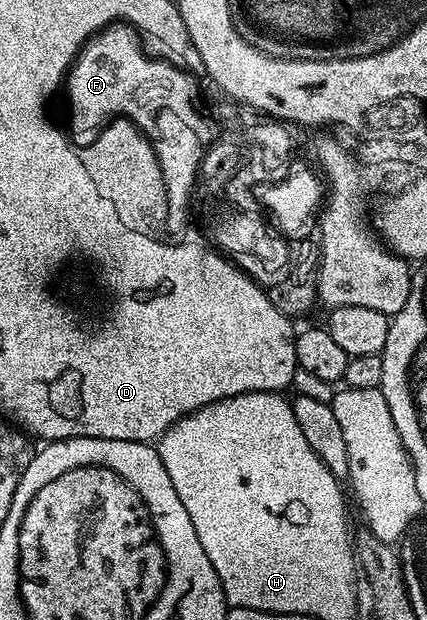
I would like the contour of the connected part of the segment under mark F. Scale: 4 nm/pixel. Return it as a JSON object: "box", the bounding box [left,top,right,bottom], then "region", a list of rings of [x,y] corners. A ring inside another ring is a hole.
{"box":[68,23,212,146],"region":[[[111,23],[99,29],[74,59],[68,75],[68,103],[70,104],[70,140],[75,146],[91,145],[103,129],[115,119],[132,122],[140,132],[148,129],[152,115],[162,113],[162,107],[176,107],[184,121],[200,115],[204,125],[212,125],[211,118],[198,104],[198,89],[189,72],[157,56],[149,57],[142,50],[143,38],[129,23]]]}

